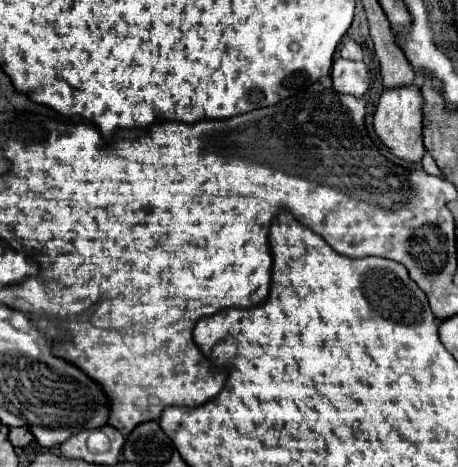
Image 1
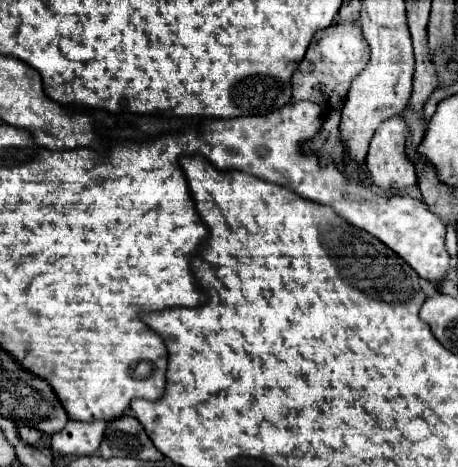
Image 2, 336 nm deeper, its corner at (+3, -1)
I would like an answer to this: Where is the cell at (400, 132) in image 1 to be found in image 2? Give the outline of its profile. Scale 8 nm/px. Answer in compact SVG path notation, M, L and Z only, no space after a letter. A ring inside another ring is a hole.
M402 115L386 119L374 133L370 141L370 149L366 155L366 167L370 169L372 181L382 189L406 189L416 183L416 167L406 155L406 139L410 135L410 127Z

